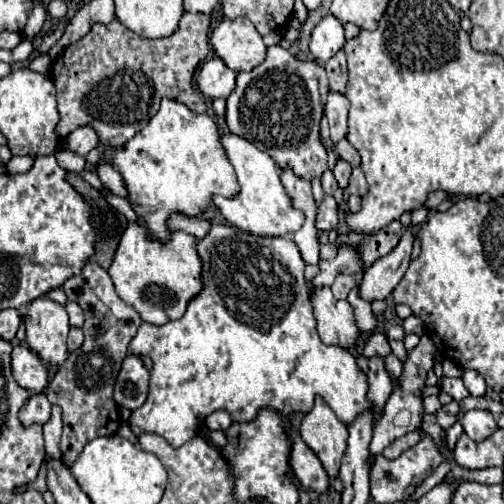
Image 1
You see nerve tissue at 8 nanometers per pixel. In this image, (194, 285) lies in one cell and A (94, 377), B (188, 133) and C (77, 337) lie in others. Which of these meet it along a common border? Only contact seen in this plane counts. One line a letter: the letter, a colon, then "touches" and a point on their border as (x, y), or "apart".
A: touches (121, 298)
B: touches (148, 234)
C: apart

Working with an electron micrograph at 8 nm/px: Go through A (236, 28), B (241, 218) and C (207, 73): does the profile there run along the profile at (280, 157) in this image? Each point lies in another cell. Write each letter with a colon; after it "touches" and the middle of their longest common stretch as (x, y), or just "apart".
A: touches (257, 65)
B: touches (257, 147)
C: touches (234, 88)

